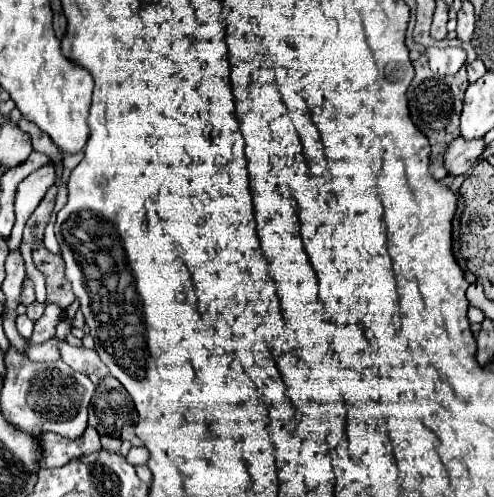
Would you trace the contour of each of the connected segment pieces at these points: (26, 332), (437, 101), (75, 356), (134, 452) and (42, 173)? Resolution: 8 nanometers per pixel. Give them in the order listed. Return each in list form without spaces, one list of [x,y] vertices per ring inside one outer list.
[[[18,315],[18,317],[16,317],[16,329],[22,333],[24,339],[30,339],[32,327],[34,327],[34,323],[32,323],[26,315]]]
[[[422,55],[418,61],[414,61],[416,77],[410,83],[408,89],[408,101],[410,101],[410,115],[414,125],[428,137],[432,145],[432,155],[430,155],[430,173],[434,179],[444,179],[448,171],[444,169],[444,151],[448,149],[450,141],[460,137],[460,113],[462,113],[462,101],[464,101],[464,91],[468,87],[466,79],[466,65],[452,77],[440,77],[434,75],[428,67],[426,55]]]
[[[60,341],[58,349],[62,355],[62,361],[68,363],[74,371],[80,371],[86,375],[98,375],[100,379],[108,375],[108,367],[100,361],[100,357],[94,351],[86,347],[72,347],[66,341]]]
[[[132,447],[130,449],[130,453],[126,455],[126,459],[130,461],[130,465],[144,465],[146,461],[148,461],[148,451],[146,451],[146,447]]]
[[[48,163],[48,165],[44,165],[42,169],[30,173],[30,175],[18,185],[16,203],[14,203],[16,223],[14,223],[12,235],[8,237],[8,247],[10,247],[10,249],[20,247],[22,229],[24,229],[28,217],[34,213],[34,209],[38,207],[38,203],[42,201],[42,197],[46,195],[46,191],[48,191],[52,185],[54,185],[54,163]]]

